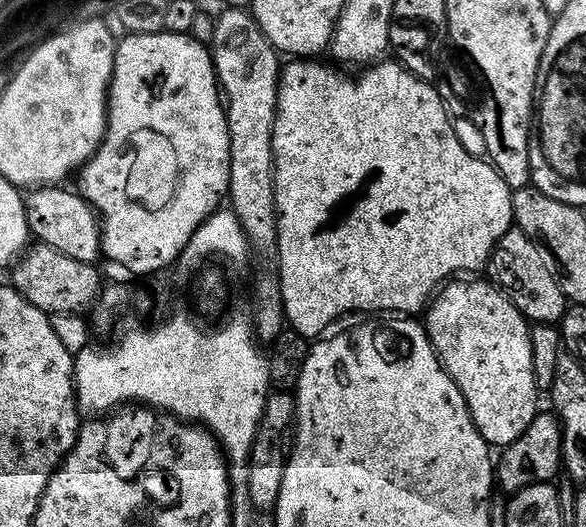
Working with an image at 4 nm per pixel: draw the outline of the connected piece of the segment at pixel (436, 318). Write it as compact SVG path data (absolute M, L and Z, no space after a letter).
M456 281L449 283L454 285L446 284L432 298L423 317L425 331L441 366L459 387L486 446L504 447L519 439L539 412L529 338L531 325L495 286L485 281Z

